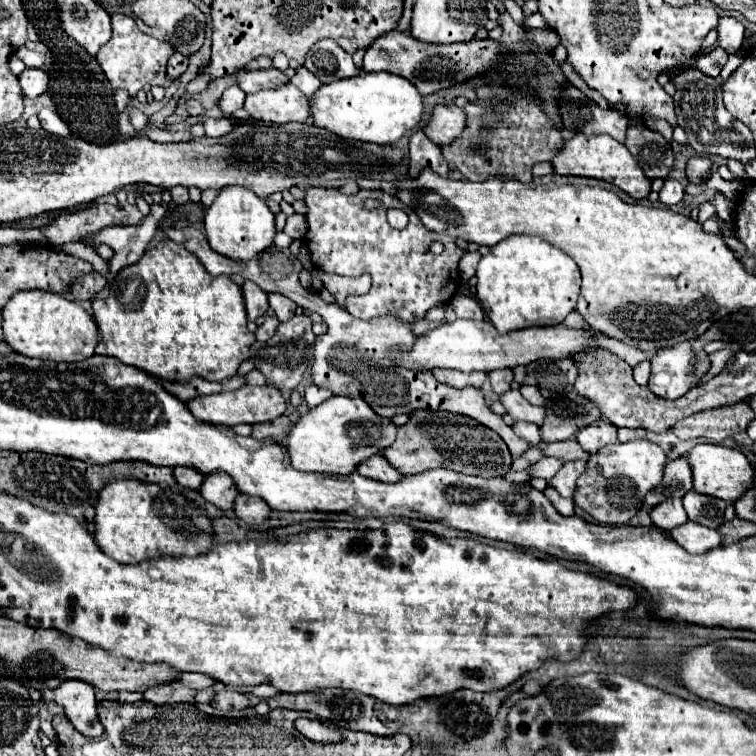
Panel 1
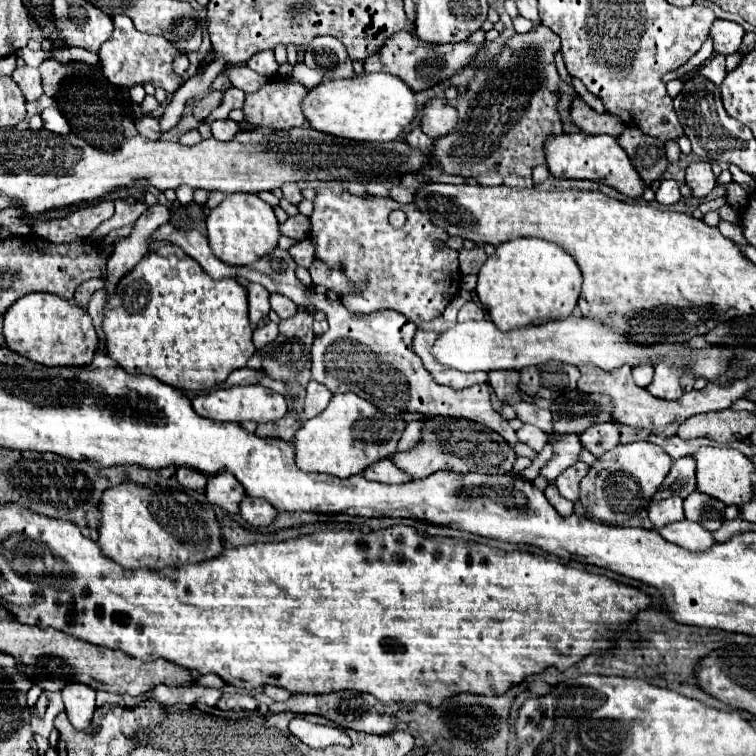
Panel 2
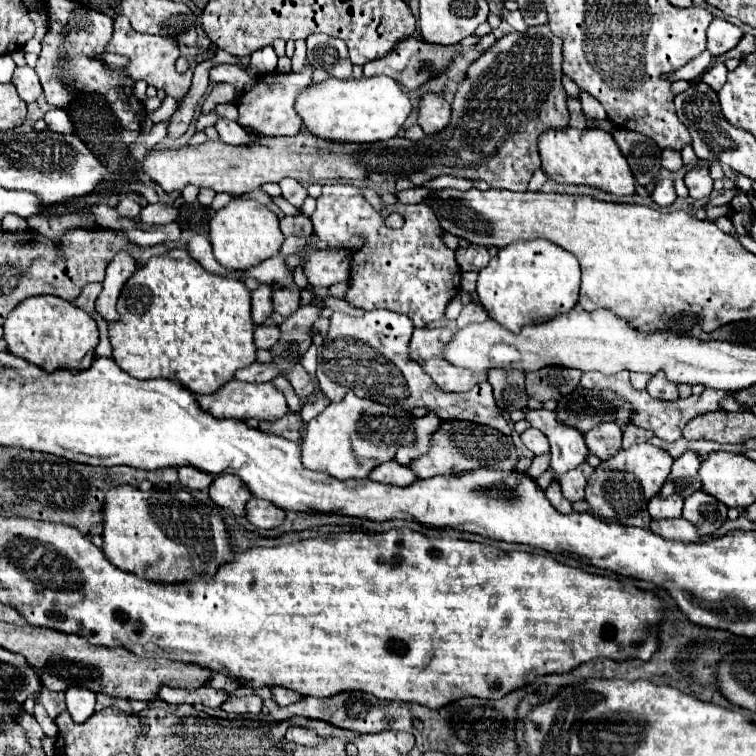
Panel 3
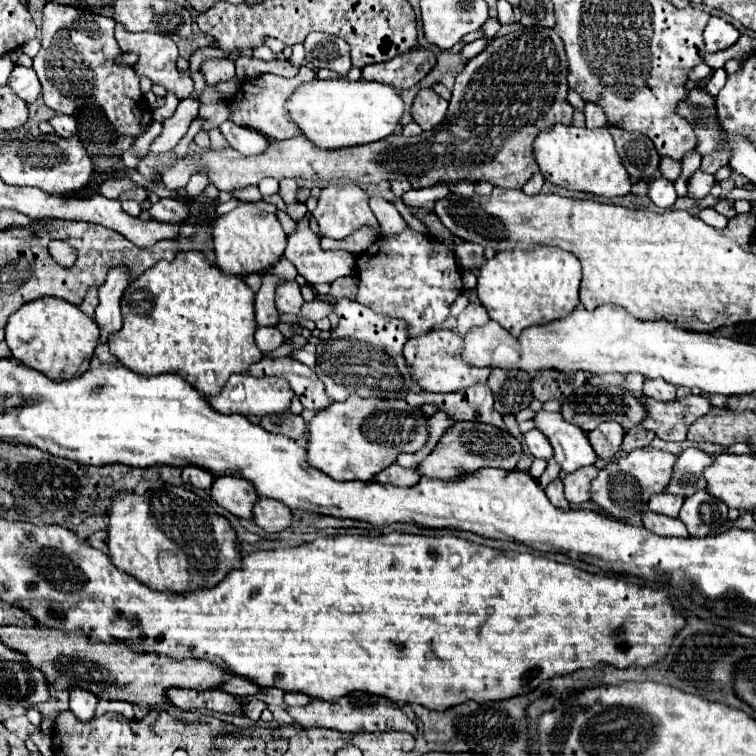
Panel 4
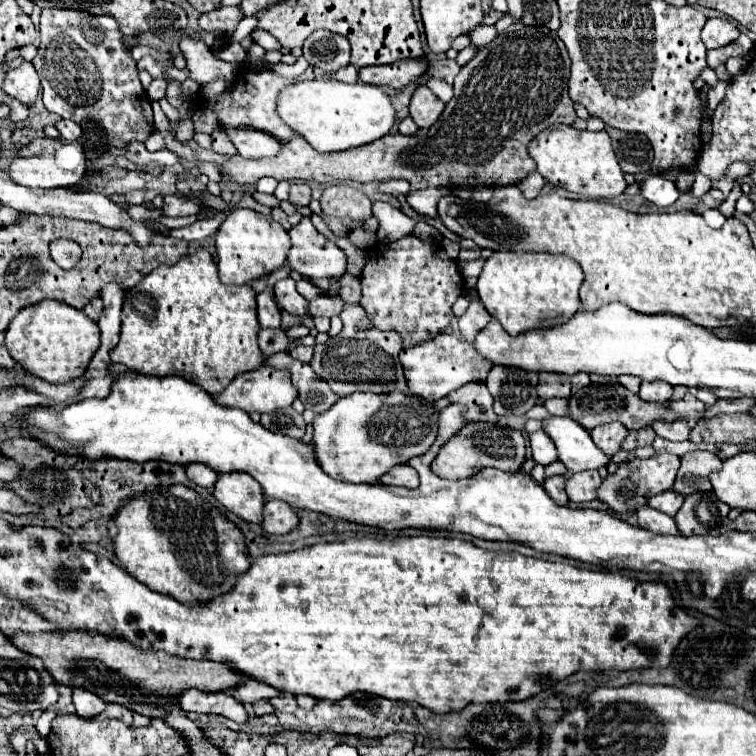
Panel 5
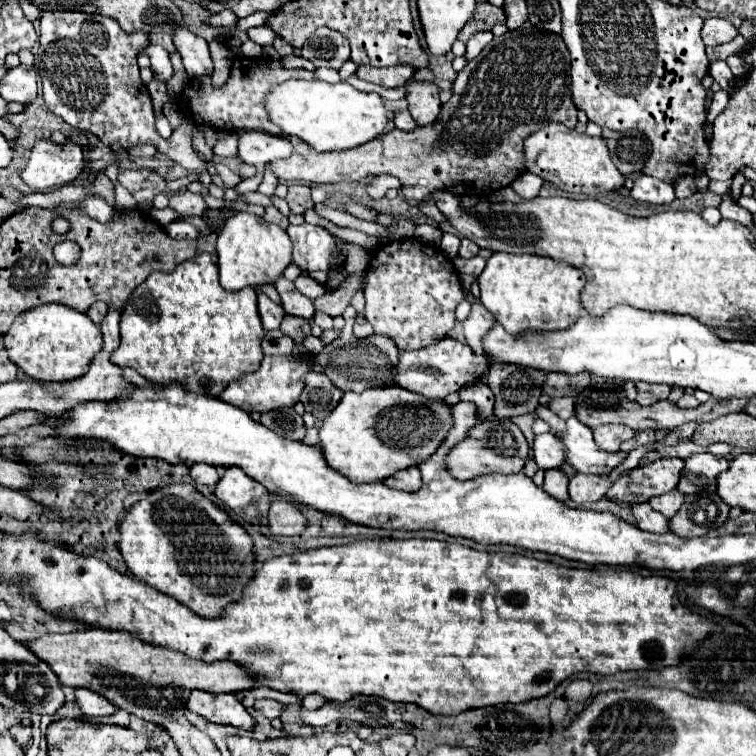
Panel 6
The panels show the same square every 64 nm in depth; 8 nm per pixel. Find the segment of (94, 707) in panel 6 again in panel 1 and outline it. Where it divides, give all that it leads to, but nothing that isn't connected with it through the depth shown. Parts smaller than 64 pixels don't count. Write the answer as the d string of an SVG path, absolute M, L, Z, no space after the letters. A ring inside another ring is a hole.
M66 680L56 690L42 690L41 700L60 704L72 726L84 736L100 736L104 732L96 718L96 698L90 684L82 680Z

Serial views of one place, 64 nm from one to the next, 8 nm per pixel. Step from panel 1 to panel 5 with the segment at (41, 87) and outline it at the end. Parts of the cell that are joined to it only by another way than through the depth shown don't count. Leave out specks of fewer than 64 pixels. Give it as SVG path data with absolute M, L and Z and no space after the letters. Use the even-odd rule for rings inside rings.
M24 62L22 66L8 70L4 84L2 84L2 90L26 106L34 104L38 90L40 90L40 80L38 80L34 66L30 62Z

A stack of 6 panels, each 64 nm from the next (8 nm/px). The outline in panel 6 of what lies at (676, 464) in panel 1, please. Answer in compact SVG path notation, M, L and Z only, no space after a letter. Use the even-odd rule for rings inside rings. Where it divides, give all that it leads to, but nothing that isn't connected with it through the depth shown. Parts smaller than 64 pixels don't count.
M694 454L686 460L686 466L680 476L678 490L682 494L694 492L716 492L716 476L730 468L730 460L714 454Z

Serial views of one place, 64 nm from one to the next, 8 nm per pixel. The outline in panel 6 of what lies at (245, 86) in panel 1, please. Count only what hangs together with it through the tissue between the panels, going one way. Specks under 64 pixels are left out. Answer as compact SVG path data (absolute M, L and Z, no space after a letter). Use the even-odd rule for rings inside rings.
M176 28L172 34L172 42L182 56L182 64L190 78L200 78L212 74L212 58L208 52L208 44L204 38L192 34L186 28Z

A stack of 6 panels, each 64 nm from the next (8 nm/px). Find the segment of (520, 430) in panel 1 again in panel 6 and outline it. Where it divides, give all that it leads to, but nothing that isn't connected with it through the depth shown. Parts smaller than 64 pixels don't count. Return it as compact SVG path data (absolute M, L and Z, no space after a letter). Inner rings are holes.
M540 434L534 440L534 460L542 470L548 468L560 468L564 460L564 444L556 440L554 434Z

